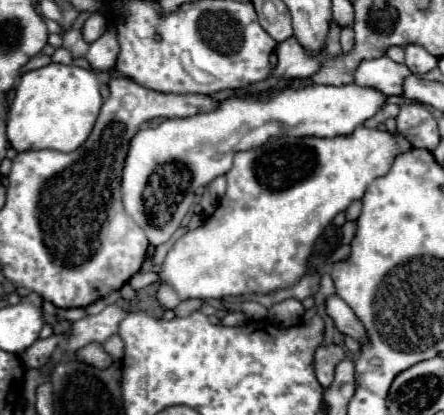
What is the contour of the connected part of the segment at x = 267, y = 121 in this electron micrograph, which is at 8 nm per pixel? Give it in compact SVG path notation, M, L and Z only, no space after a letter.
M356 84L346 86L306 86L300 90L284 90L280 94L268 94L266 98L228 98L220 106L206 114L196 114L190 118L166 120L156 128L138 130L130 140L130 150L122 168L122 204L124 210L134 218L134 222L146 232L152 246L164 244L180 228L182 218L190 210L192 190L210 184L216 176L230 170L236 152L262 146L272 136L318 136L332 138L350 134L354 128L362 126L372 118L382 106L386 96L374 88L362 88Z

